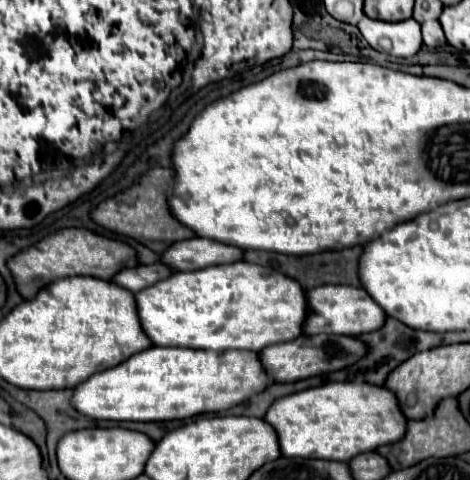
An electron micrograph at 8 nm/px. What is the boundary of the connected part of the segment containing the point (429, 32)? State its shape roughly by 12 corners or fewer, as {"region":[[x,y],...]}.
{"region":[[438,20],[422,24],[422,38],[428,48],[446,44]]}

